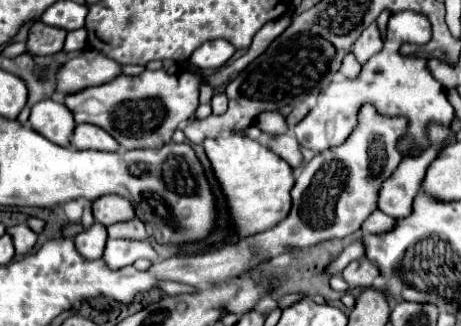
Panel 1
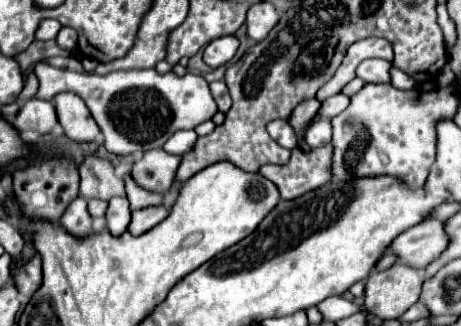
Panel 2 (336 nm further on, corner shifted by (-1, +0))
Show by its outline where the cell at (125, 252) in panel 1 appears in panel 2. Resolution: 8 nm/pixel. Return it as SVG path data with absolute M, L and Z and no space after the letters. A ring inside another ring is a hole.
M163 205L141 209L137 213L131 213L131 223L129 223L129 233L131 235L143 235L145 231L153 229L157 223L161 223L167 217L167 209Z

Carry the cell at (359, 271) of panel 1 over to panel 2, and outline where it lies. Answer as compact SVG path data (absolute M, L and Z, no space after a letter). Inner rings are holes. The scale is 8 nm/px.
M423 221L397 235L387 251L395 253L401 263L421 269L427 267L445 247L445 231L441 229L441 221Z

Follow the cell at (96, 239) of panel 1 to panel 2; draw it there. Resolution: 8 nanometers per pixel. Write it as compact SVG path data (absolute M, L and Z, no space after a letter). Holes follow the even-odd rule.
M115 197L113 201L109 201L105 219L107 219L107 229L113 237L119 237L121 233L127 231L129 217L131 217L131 211L129 211L127 203L129 203L127 197Z

